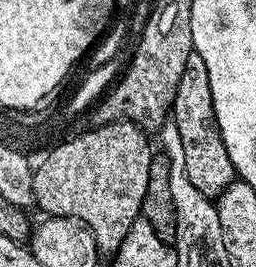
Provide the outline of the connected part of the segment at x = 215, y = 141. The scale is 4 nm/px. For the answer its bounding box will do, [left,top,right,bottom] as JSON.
[172,52,236,198]

